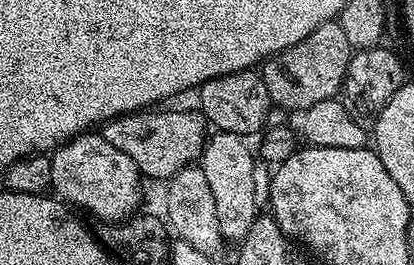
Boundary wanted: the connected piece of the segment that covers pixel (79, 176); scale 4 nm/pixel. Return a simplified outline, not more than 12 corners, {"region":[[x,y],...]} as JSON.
{"region":[[104,136],[51,150],[52,189],[69,206],[126,221],[142,174]]}

